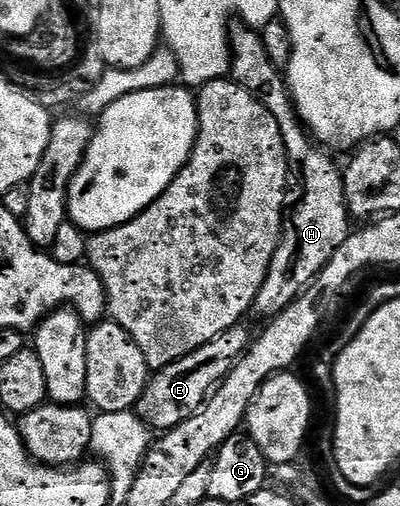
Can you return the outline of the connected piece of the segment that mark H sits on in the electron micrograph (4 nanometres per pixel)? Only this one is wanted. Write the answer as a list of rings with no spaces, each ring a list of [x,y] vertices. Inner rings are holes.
[[[237,19],[228,26],[228,38],[232,80],[251,91],[251,95],[255,95],[255,99],[259,99],[263,107],[275,115],[275,123],[279,123],[279,131],[283,131],[283,147],[289,160],[289,202],[281,223],[281,241],[252,308],[254,314],[272,319],[312,285],[319,271],[327,267],[331,255],[343,247],[343,239],[347,239],[351,232],[351,218],[345,202],[342,170],[339,165],[337,169],[336,163],[329,158],[332,156],[314,140],[302,123],[297,108],[293,106],[286,78],[282,70],[271,63],[260,32]]]

